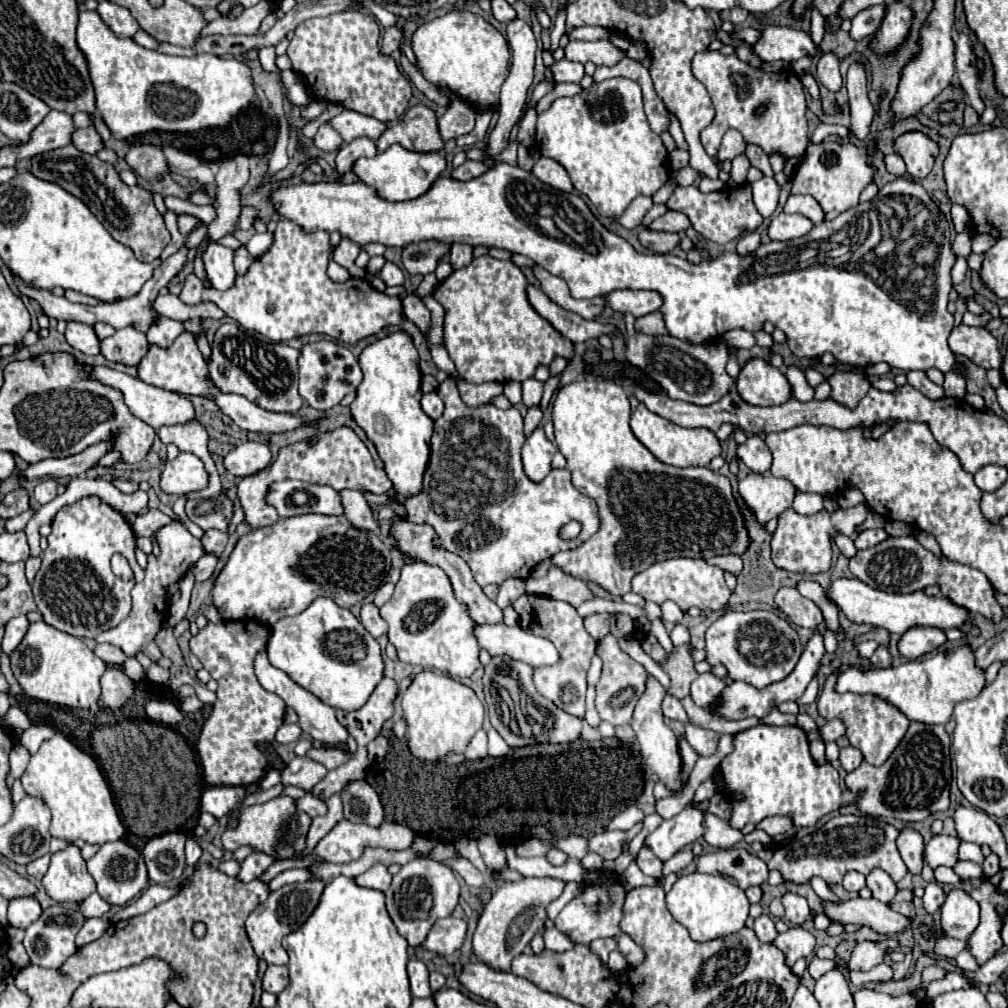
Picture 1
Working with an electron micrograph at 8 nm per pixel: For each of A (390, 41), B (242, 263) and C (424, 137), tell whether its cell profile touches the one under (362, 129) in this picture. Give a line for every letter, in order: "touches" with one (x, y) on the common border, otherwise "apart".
A: apart
B: apart
C: touches (381, 133)

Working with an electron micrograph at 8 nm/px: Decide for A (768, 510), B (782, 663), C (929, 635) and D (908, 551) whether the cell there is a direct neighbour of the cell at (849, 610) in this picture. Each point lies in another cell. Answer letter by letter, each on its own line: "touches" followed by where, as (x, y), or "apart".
A: apart
B: apart
C: touches (925, 626)
D: touches (884, 590)

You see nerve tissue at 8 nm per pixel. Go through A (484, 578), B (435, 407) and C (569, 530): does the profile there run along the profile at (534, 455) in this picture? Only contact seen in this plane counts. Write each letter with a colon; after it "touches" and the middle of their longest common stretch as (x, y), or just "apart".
A: touches (523, 467)
B: apart
C: apart

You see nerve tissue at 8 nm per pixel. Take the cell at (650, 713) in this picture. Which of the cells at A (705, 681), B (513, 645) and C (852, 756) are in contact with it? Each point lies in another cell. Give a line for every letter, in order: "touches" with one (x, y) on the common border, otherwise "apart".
A: apart
B: apart
C: apart

